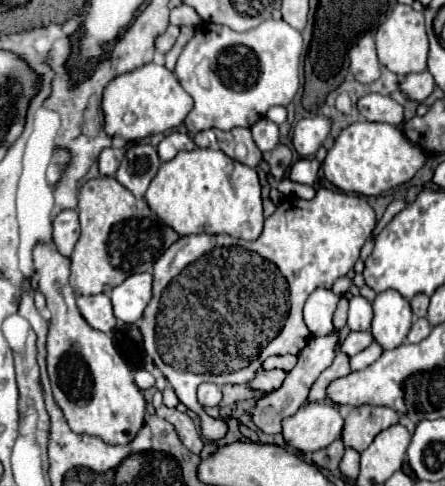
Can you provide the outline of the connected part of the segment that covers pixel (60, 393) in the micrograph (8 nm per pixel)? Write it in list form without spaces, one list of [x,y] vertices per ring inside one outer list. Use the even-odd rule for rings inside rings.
[[[53,240],[35,244],[33,268],[37,286],[51,312],[47,336],[47,372],[51,390],[73,432],[99,436],[107,440],[107,444],[127,444],[145,422],[145,398],[135,386],[133,372],[115,350],[109,334],[91,328],[81,316],[75,304],[77,294],[69,286],[69,264],[71,260],[57,250]]]

